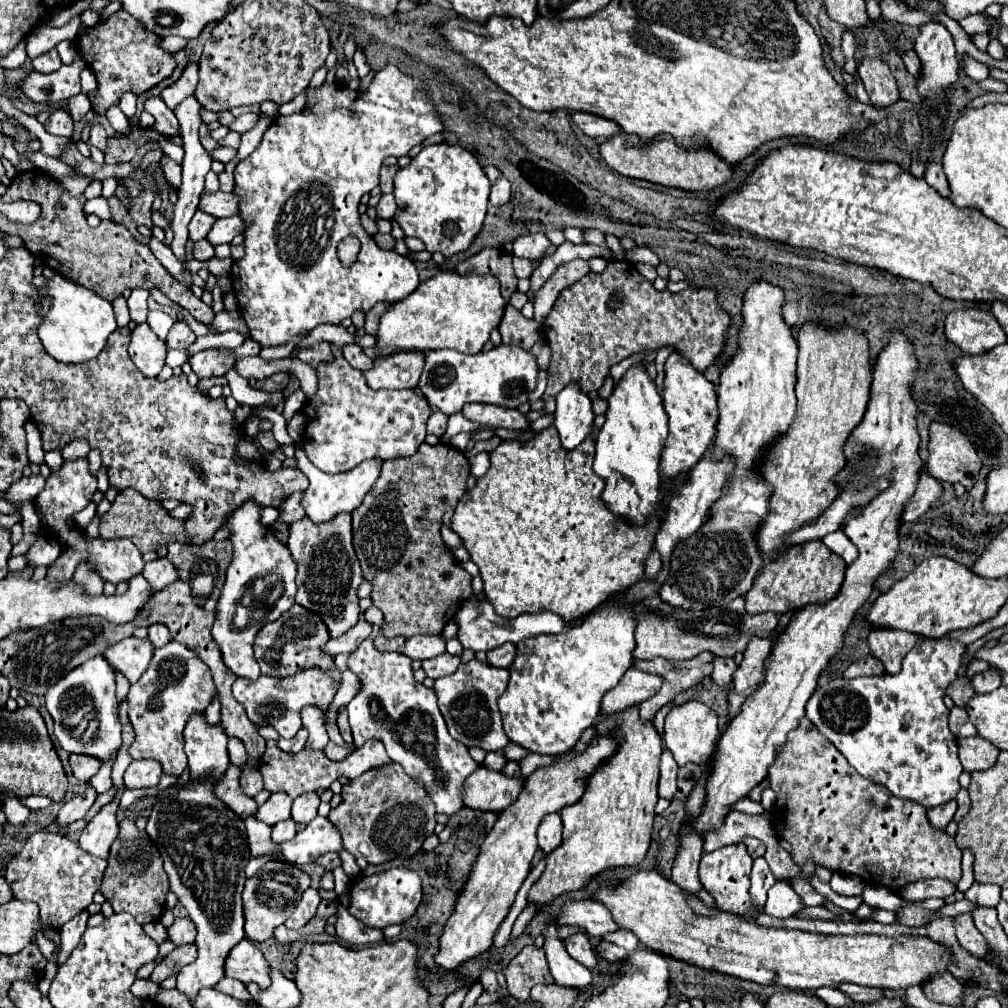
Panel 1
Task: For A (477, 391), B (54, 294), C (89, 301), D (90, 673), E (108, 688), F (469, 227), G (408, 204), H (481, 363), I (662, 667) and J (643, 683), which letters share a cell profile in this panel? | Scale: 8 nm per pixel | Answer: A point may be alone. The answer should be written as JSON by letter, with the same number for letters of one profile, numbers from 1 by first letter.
{"A":1,"B":2,"C":2,"D":3,"E":3,"F":4,"G":4,"H":1,"I":5,"J":6}

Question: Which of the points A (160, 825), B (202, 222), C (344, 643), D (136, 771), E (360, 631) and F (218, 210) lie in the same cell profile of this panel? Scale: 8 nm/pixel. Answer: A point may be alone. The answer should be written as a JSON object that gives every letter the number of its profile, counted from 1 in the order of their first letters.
{"A":1,"B":2,"C":3,"D":4,"E":3,"F":5}

